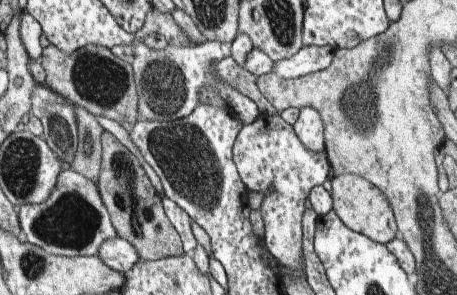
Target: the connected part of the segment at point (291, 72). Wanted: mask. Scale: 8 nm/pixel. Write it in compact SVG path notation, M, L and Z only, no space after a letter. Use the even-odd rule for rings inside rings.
M330 45L303 46L292 58L275 62L273 72L285 79L295 79L326 70L332 64L334 50Z

